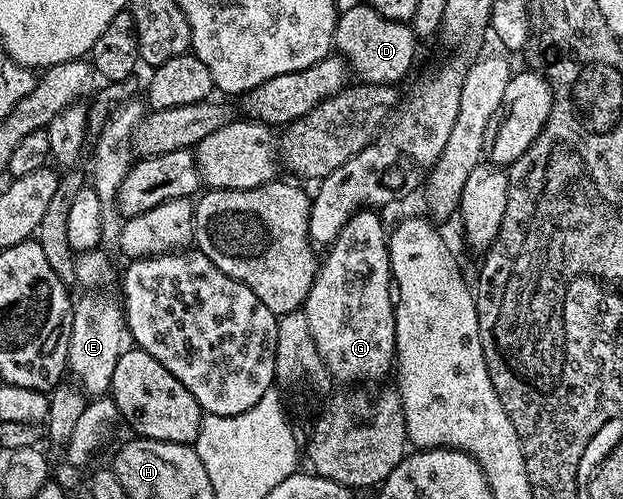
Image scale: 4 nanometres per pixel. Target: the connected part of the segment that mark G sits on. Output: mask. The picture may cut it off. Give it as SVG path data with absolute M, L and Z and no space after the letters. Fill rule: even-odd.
M363 208L344 224L340 236L325 251L318 275L306 297L305 312L312 338L333 381L340 384L370 384L386 373L391 373L396 362L394 344L394 307L392 279L390 276L390 244L387 227L382 227L382 218L377 209Z

